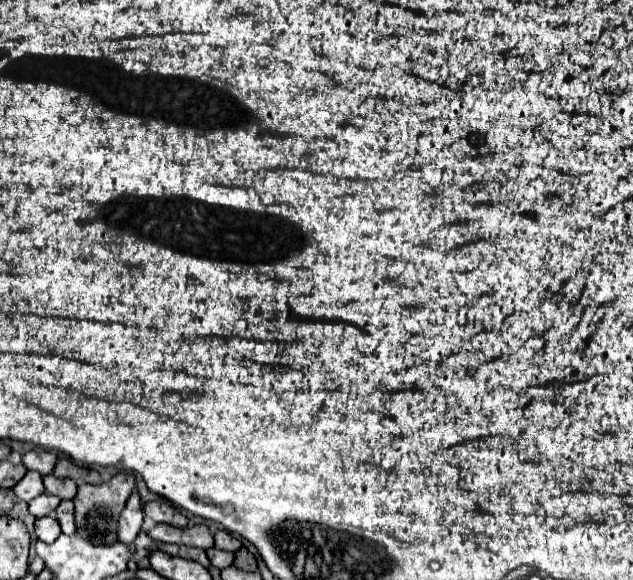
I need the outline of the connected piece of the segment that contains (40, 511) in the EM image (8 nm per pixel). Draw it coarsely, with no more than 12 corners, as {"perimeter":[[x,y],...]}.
{"perimeter":[[43,492],[29,502],[35,518],[49,516],[59,506],[57,496]]}

